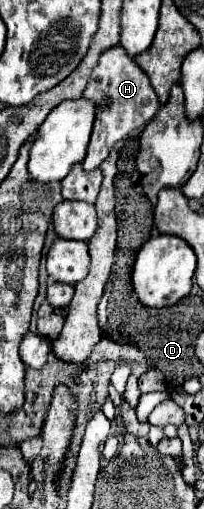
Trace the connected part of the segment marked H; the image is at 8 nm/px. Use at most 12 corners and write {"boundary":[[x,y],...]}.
{"boundary":[[108,49],[84,97],[96,105],[86,171],[160,109],[148,75]]}

